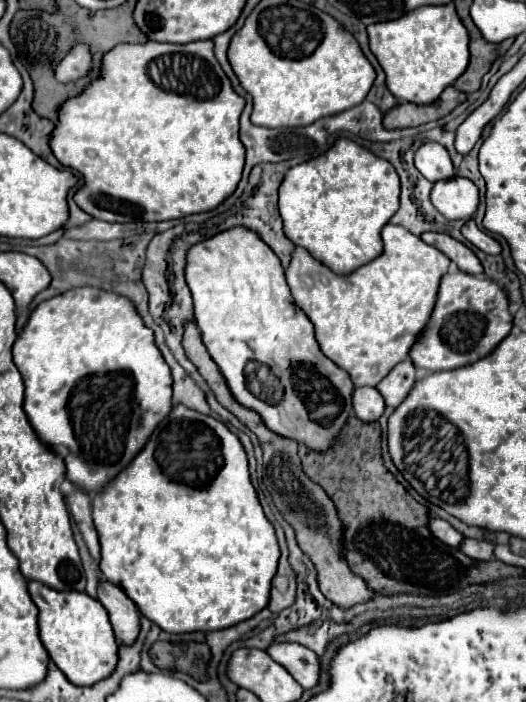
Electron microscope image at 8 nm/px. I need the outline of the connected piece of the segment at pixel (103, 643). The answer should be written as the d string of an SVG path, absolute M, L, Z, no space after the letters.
M30 581L28 591L40 609L40 639L58 669L74 685L94 685L94 681L110 677L118 663L118 643L106 609L86 593L54 593L54 589L50 591L44 585L38 585L38 581Z

